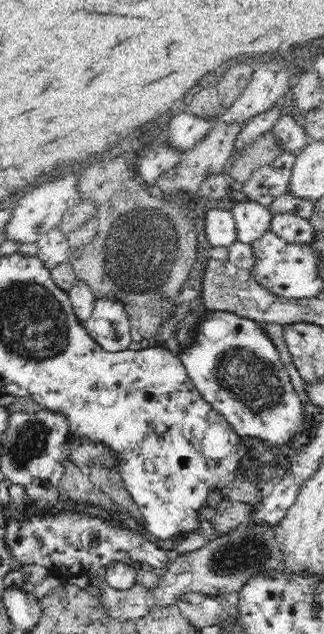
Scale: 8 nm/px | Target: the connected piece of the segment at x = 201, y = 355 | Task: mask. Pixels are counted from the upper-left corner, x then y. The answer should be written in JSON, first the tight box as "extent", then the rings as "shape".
{"extent":[178,311,307,446],"shape":[[[208,311],[208,314],[202,317],[202,321],[200,321],[200,329],[198,329],[196,339],[189,348],[190,349],[185,352],[178,354],[181,363],[185,366],[189,378],[192,380],[195,388],[202,394],[202,397],[208,401],[208,403],[210,403],[216,411],[219,411],[225,417],[227,423],[233,428],[233,431],[240,438],[244,436],[254,436],[270,446],[281,446],[288,441],[289,438],[292,438],[295,433],[303,430],[303,425],[307,422],[307,408],[302,405],[302,402],[300,402],[298,394],[292,386],[292,381],[279,359],[277,349],[271,342],[270,338],[262,331],[261,327],[258,327],[256,322],[239,317],[234,313]]]}

